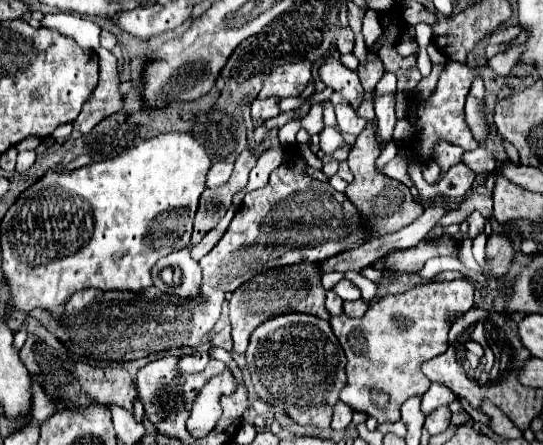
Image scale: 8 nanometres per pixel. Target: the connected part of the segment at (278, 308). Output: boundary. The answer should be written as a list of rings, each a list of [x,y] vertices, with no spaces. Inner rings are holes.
[[[298,263],[278,269],[268,269],[266,273],[260,273],[240,285],[238,291],[232,293],[230,299],[230,323],[232,323],[232,341],[234,351],[244,353],[248,347],[250,333],[262,325],[262,321],[282,315],[282,313],[308,313],[322,319],[330,319],[330,313],[324,307],[326,291],[320,285],[320,275],[316,271],[316,263]]]

